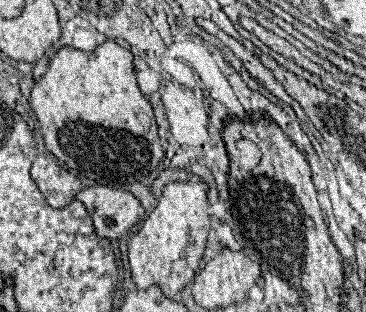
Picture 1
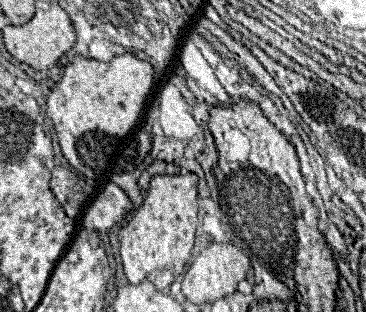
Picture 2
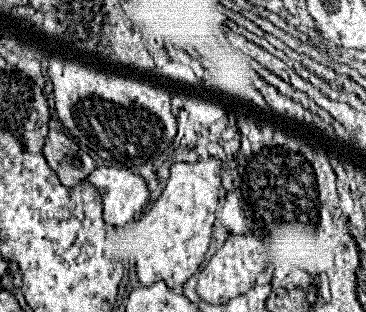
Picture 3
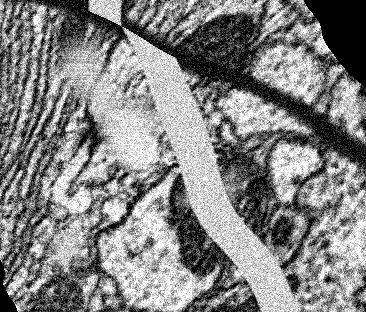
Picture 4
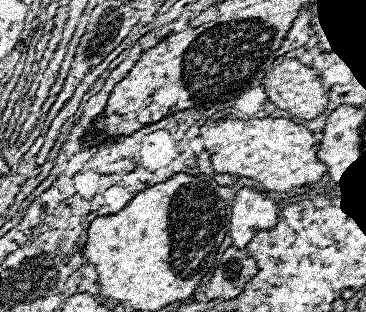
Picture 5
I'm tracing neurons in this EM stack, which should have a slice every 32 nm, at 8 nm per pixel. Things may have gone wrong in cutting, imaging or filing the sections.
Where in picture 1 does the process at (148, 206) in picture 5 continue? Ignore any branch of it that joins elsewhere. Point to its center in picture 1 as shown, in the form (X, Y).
(94, 120)

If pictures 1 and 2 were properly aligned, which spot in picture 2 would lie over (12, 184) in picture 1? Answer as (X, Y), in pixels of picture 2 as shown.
(30, 195)

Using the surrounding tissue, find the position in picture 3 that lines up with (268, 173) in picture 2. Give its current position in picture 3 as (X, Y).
(292, 153)

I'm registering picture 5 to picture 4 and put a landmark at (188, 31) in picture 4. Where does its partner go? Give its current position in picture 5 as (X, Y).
(220, 18)

